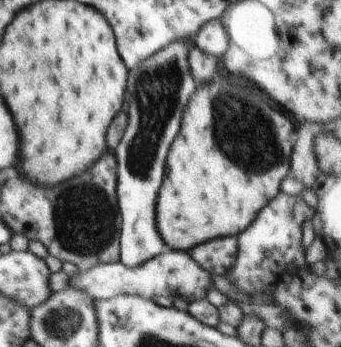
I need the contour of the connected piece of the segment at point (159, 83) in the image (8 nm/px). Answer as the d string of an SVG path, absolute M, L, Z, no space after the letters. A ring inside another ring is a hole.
M175 41L167 47L163 47L161 51L151 55L137 67L129 71L127 77L127 129L123 133L123 139L119 143L119 147L115 149L115 157L117 157L117 169L119 169L119 179L117 179L117 197L118 206L121 213L121 233L119 234L120 243L120 262L127 267L139 267L147 261L151 261L154 257L161 255L167 246L163 243L159 231L157 231L157 221L155 221L155 207L157 205L157 195L165 177L165 157L177 133L181 129L183 113L189 103L189 98L197 89L197 84L189 69L188 57L189 43L187 41Z

